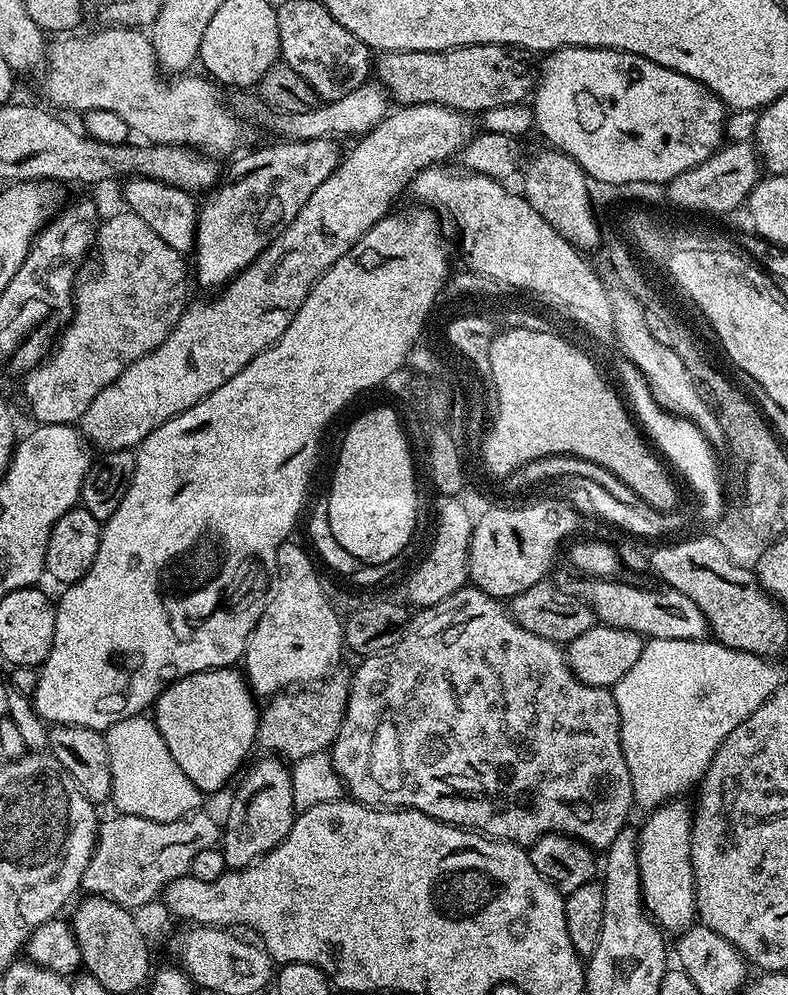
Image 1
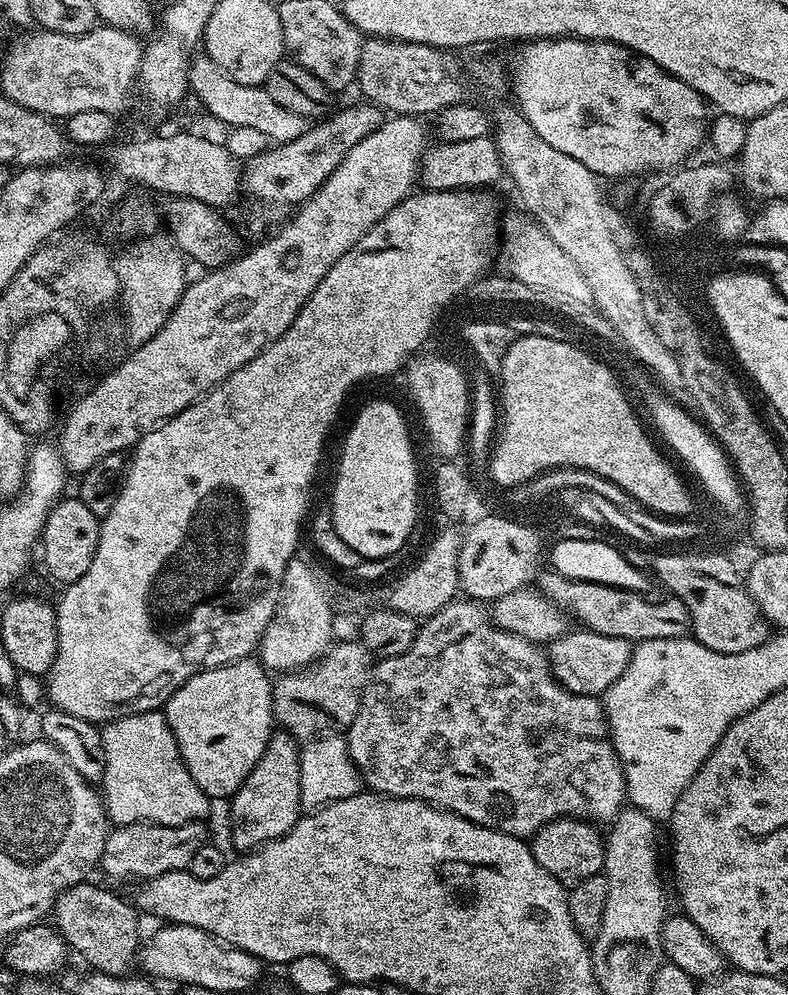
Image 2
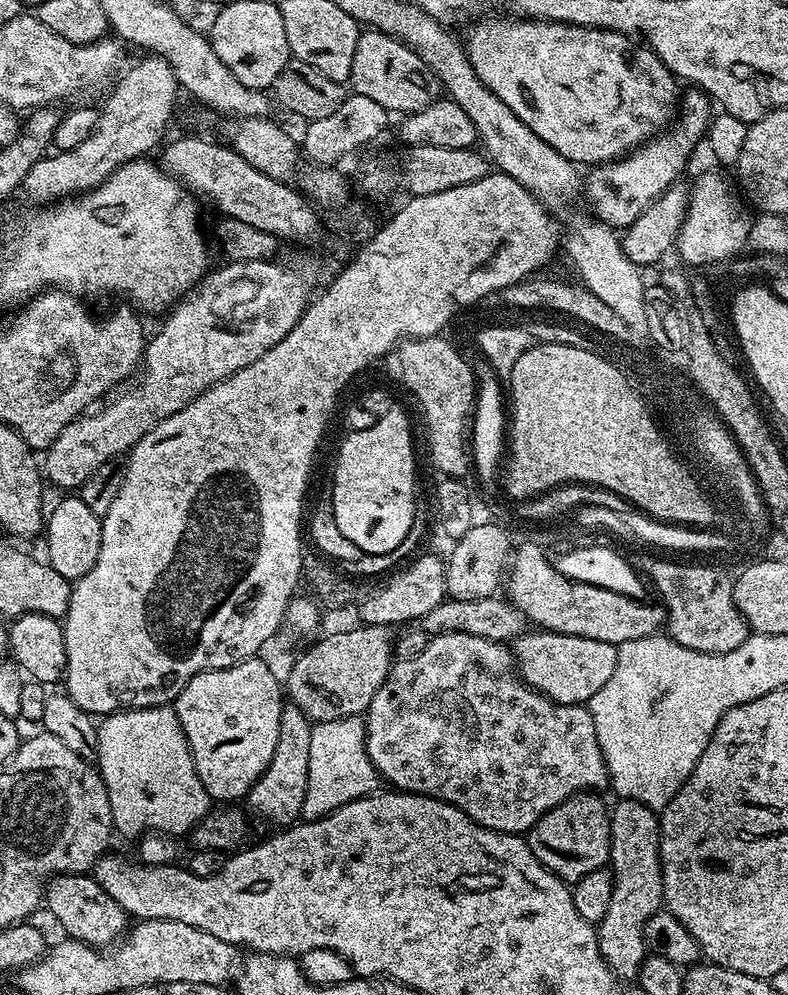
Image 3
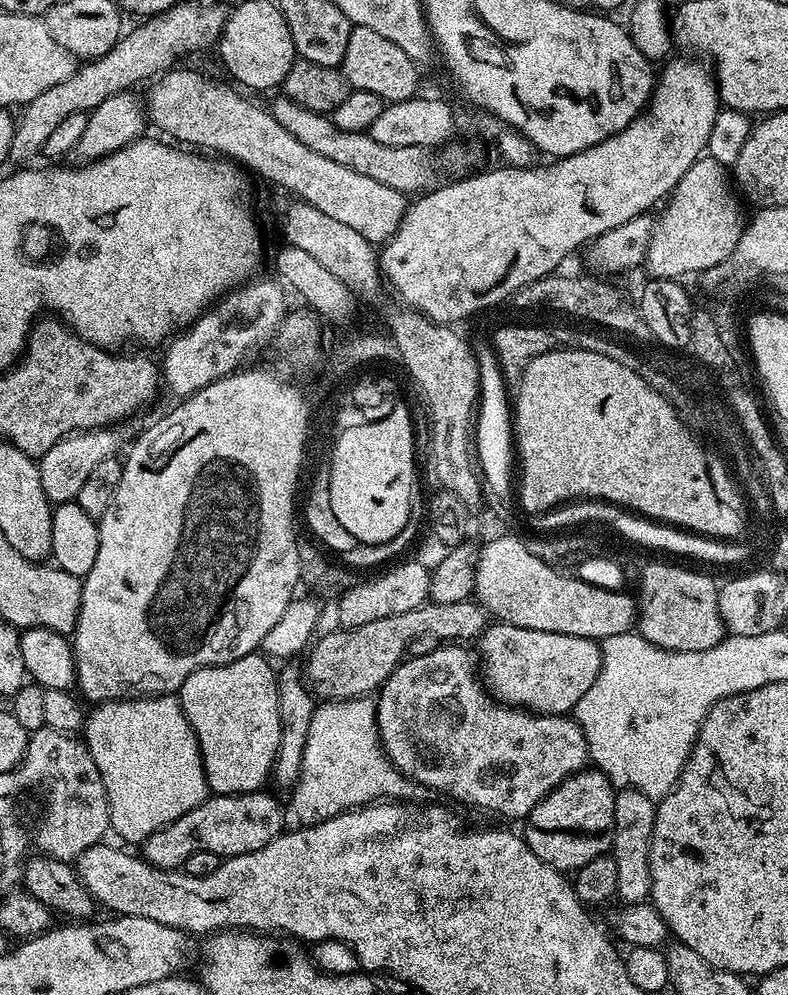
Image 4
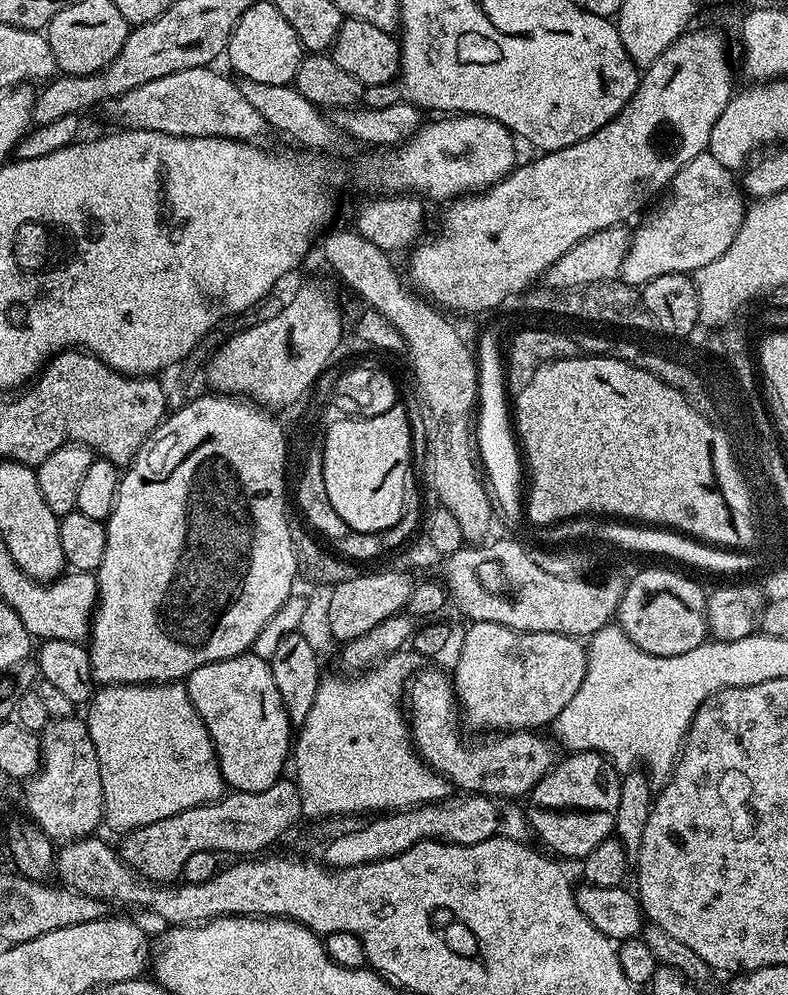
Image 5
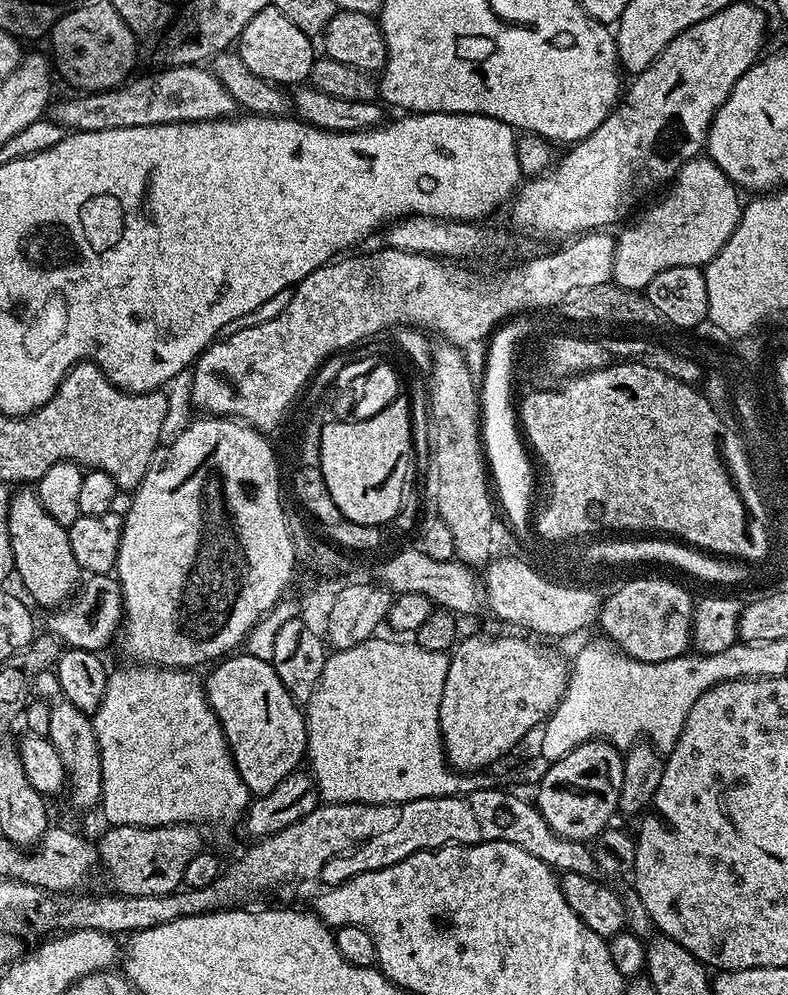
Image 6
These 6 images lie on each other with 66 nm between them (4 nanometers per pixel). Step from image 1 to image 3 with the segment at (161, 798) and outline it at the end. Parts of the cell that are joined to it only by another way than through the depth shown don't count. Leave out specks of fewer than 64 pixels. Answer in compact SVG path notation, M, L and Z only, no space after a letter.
M171 707L129 708L123 712L105 715L96 729L94 764L106 786L112 811L112 826L119 835L121 832L124 836L140 838L145 834L186 834L199 824L213 807L212 797L206 794L206 786L202 786L198 770L194 770L186 734Z

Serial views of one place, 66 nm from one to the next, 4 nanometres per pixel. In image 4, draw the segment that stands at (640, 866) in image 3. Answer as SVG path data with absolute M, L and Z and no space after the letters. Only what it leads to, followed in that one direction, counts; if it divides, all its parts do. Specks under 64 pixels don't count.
M621 788L616 793L614 802L614 822L610 840L610 854L614 858L614 866L618 866L618 886L616 896L624 904L639 904L649 899L652 883L650 882L650 842L654 834L654 818L656 817L656 804L646 794L642 794L636 788Z

